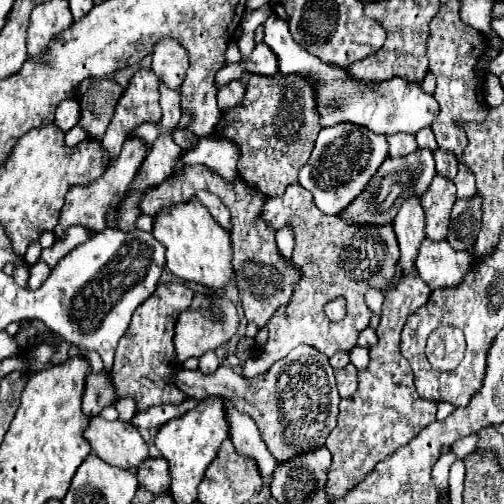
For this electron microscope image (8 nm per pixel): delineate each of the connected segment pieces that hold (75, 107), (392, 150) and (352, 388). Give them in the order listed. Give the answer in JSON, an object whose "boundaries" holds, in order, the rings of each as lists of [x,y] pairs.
{"boundaries":[[[[75,98],[63,100],[63,102],[59,104],[57,112],[55,112],[55,124],[57,124],[63,132],[67,132],[67,130],[71,130],[77,122],[79,122],[79,104],[77,104],[77,100],[75,100]]],[[[393,134],[393,136],[387,136],[389,140],[389,156],[407,156],[411,152],[417,150],[417,144],[415,144],[415,136],[407,136],[407,134]]],[[[353,364],[335,370],[335,378],[337,378],[337,388],[339,388],[339,396],[341,398],[351,398],[357,392],[357,368]]]]}

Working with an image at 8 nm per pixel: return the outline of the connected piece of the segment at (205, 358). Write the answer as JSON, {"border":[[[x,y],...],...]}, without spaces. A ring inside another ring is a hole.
{"border":[[[207,352],[199,358],[199,370],[203,374],[213,374],[217,368],[219,368],[219,360],[217,360],[215,352]]]}

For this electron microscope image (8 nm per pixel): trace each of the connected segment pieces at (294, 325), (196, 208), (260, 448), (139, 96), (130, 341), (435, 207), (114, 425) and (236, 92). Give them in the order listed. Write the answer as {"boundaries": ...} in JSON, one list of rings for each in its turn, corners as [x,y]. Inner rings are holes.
{"boundaries":[[[[291,184],[279,198],[267,198],[263,206],[263,220],[269,228],[279,230],[289,222],[295,230],[295,250],[291,262],[303,270],[303,278],[295,284],[291,302],[267,324],[269,340],[263,354],[251,356],[243,364],[243,376],[257,376],[267,372],[277,360],[285,358],[295,346],[311,344],[325,356],[333,356],[339,350],[351,350],[357,344],[357,336],[369,326],[373,312],[365,304],[365,294],[371,288],[385,292],[397,274],[399,244],[393,224],[347,224],[339,216],[327,216],[315,208],[311,192],[301,184]],[[343,296],[347,300],[347,318],[341,322],[329,322],[323,306],[325,302]]],[[[197,200],[179,204],[155,216],[153,236],[167,248],[167,268],[181,280],[191,280],[213,290],[223,290],[235,276],[231,236],[225,228],[219,228],[219,224],[211,220],[207,208],[203,208],[203,204]]],[[[225,400],[225,408],[227,408],[229,426],[231,426],[229,436],[231,436],[231,442],[235,444],[235,450],[241,456],[251,456],[251,460],[255,460],[255,464],[259,468],[261,478],[267,482],[267,486],[271,486],[277,462],[269,454],[267,446],[263,444],[255,422],[251,418],[247,418],[245,414],[241,414],[239,410],[235,410],[229,400]]],[[[139,70],[139,72],[131,78],[127,90],[123,92],[123,96],[121,96],[117,108],[115,108],[113,120],[111,120],[105,136],[101,138],[101,144],[103,144],[105,152],[109,154],[109,160],[115,160],[115,158],[119,156],[121,146],[125,144],[127,138],[131,138],[131,132],[133,132],[137,126],[141,126],[141,124],[145,124],[145,122],[159,122],[159,120],[161,120],[159,90],[157,90],[157,88],[159,88],[159,78],[157,78],[151,70]]],[[[167,282],[159,284],[157,290],[135,310],[133,320],[119,340],[115,352],[115,364],[111,370],[111,382],[119,398],[133,398],[137,412],[159,404],[181,404],[189,396],[175,386],[175,372],[181,370],[173,346],[173,330],[179,314],[191,306],[193,290],[185,284]]],[[[437,174],[421,198],[421,206],[425,210],[425,234],[429,240],[441,242],[447,238],[449,214],[455,200],[455,184]]],[[[99,416],[91,418],[85,430],[85,438],[101,460],[133,474],[139,470],[143,460],[151,458],[147,442],[131,422],[107,422]]],[[[233,80],[227,86],[219,88],[217,92],[217,104],[221,108],[221,112],[227,112],[227,108],[237,108],[243,100],[243,84],[241,80]]]]}

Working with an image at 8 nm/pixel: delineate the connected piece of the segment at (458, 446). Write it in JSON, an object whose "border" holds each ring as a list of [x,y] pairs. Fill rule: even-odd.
{"border":[[[471,434],[471,436],[465,436],[461,440],[457,440],[451,450],[457,454],[457,458],[465,458],[467,454],[475,452],[477,450],[477,444],[479,444],[479,434]]]}

